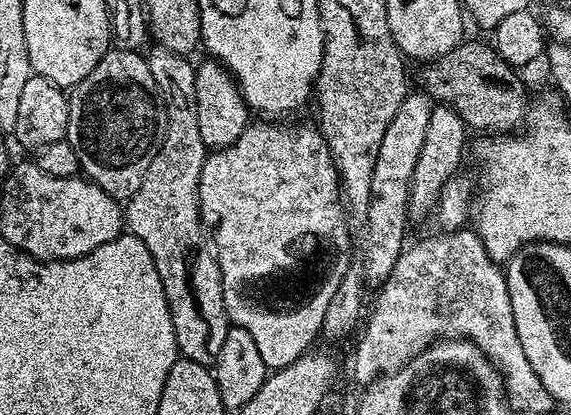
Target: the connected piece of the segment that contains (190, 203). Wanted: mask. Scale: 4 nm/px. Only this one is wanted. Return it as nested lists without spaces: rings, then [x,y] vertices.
[[[154,46],[153,52],[148,52],[149,68],[151,69],[151,77],[157,86],[157,94],[161,96],[161,102],[165,108],[165,136],[161,142],[159,153],[155,153],[155,157],[151,161],[151,165],[147,165],[147,174],[143,177],[143,185],[139,185],[137,192],[127,200],[123,207],[123,223],[127,228],[128,234],[139,237],[139,241],[143,241],[143,245],[147,245],[147,249],[151,252],[151,261],[155,261],[155,269],[159,269],[159,281],[163,281],[163,293],[167,297],[167,305],[171,313],[171,321],[175,325],[175,337],[177,338],[178,352],[184,358],[194,359],[206,365],[213,365],[220,357],[220,350],[223,349],[224,342],[227,341],[227,333],[230,329],[229,314],[223,303],[223,285],[221,284],[221,270],[217,264],[217,252],[211,246],[210,236],[201,225],[201,210],[199,209],[199,173],[205,164],[205,156],[207,148],[203,145],[203,137],[199,137],[199,121],[195,113],[195,77],[197,72],[194,64],[190,62],[184,55],[176,55],[167,49]]]

